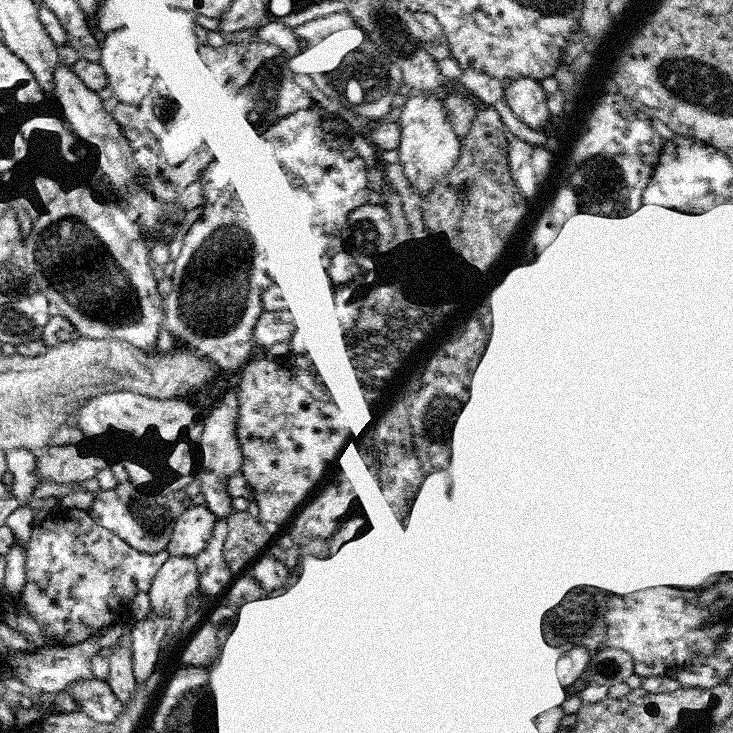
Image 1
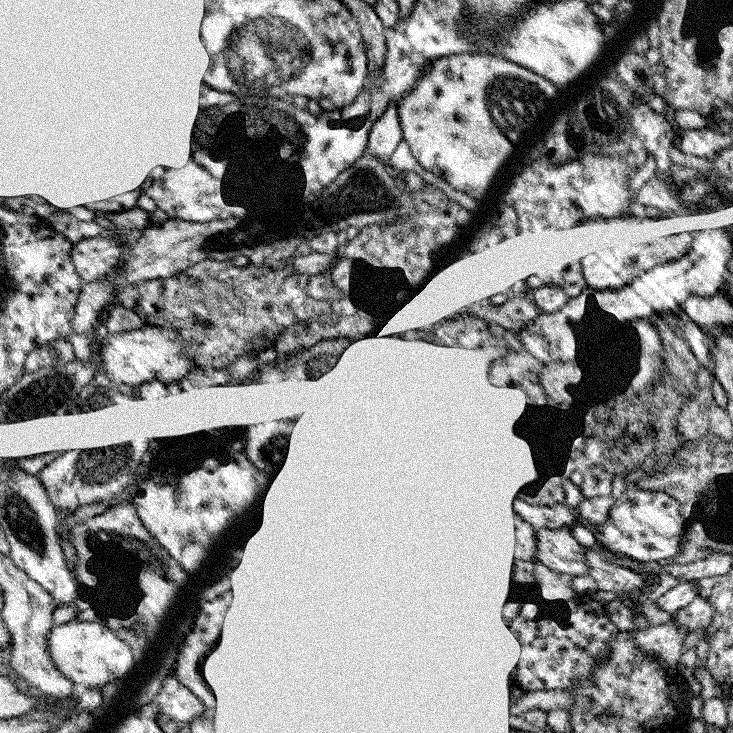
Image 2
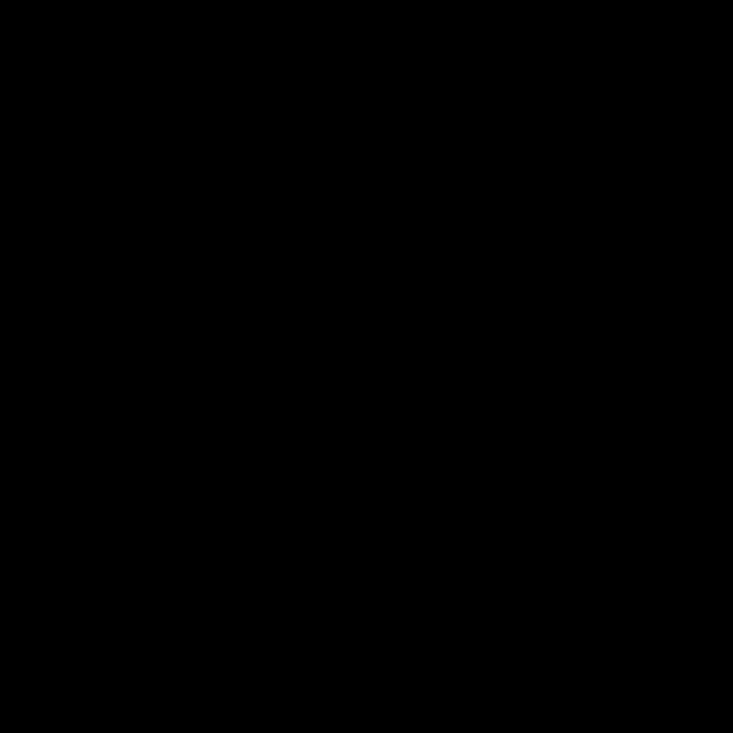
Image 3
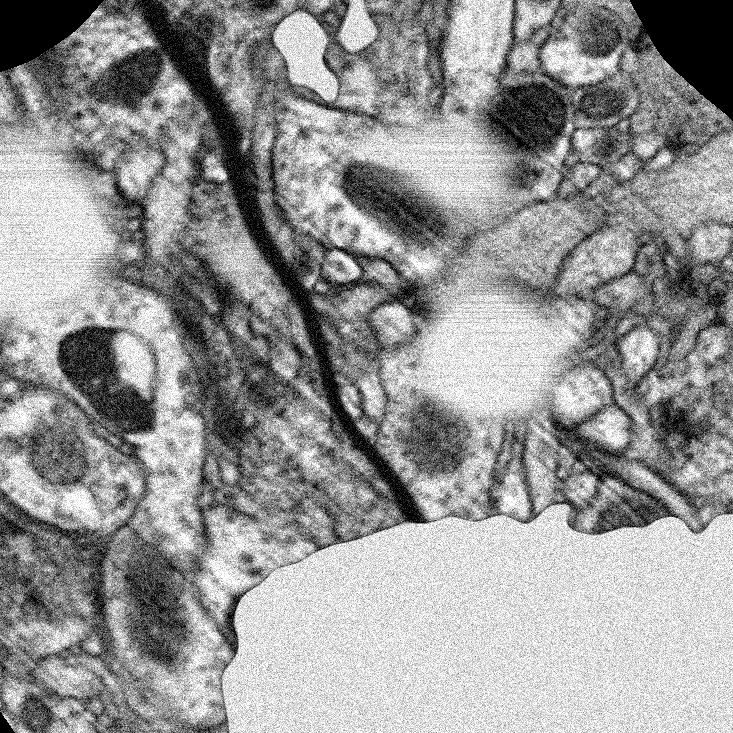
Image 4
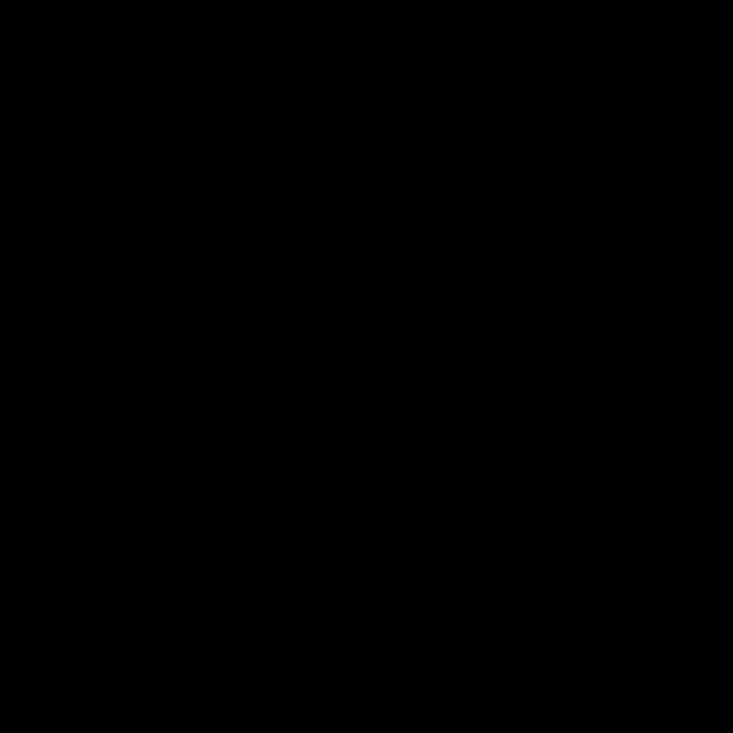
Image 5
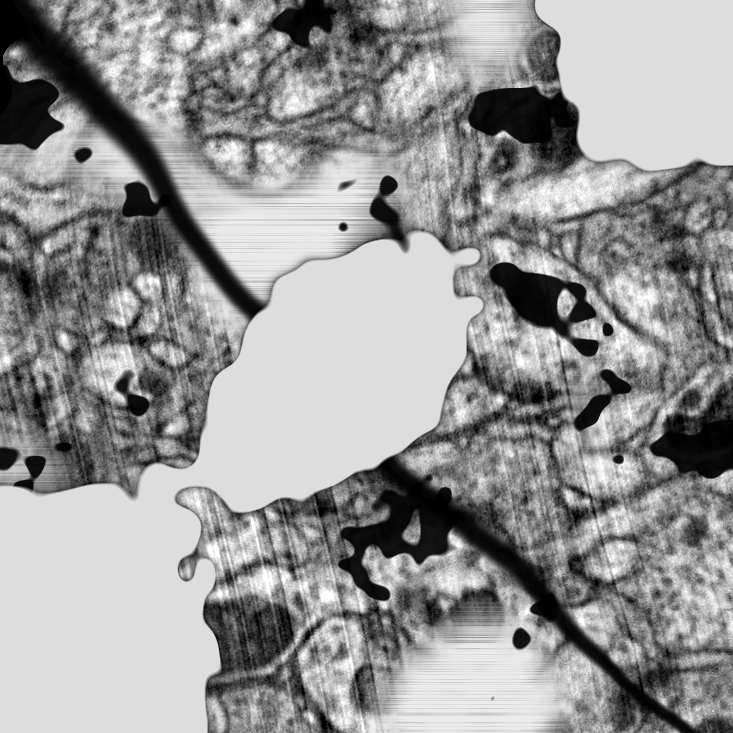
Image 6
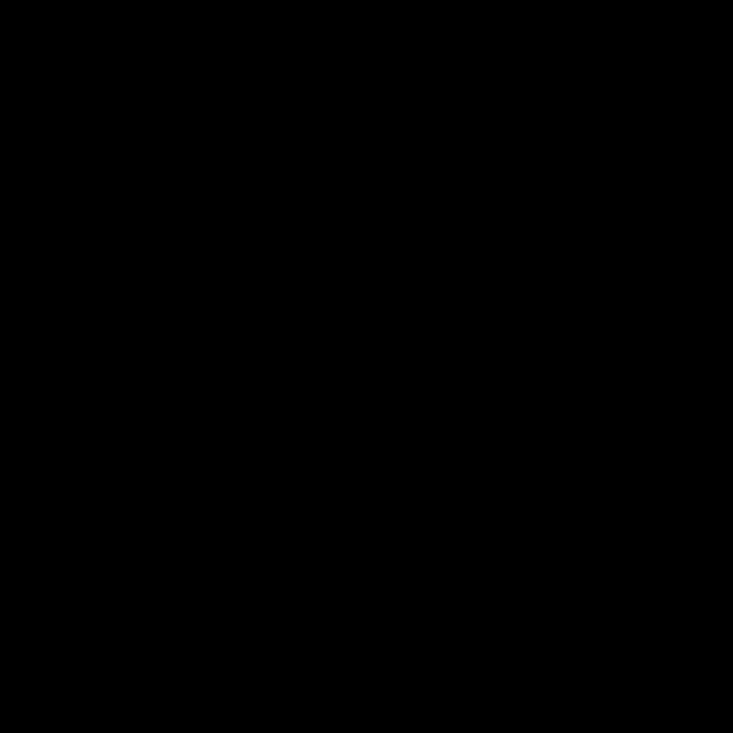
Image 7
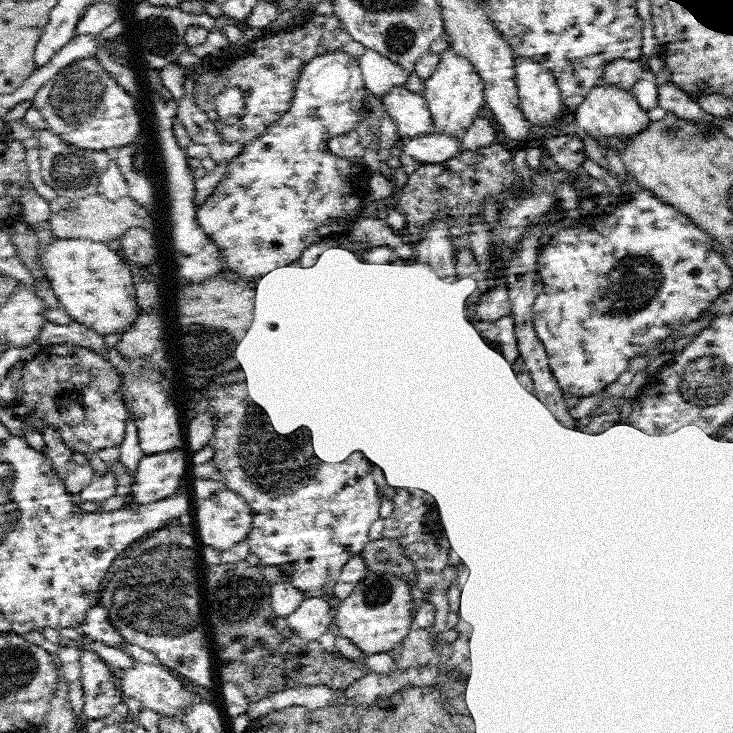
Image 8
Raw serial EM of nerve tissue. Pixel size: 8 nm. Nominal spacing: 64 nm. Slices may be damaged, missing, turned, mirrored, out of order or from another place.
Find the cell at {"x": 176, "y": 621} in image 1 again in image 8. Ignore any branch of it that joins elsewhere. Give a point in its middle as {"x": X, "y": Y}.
{"x": 158, "y": 476}

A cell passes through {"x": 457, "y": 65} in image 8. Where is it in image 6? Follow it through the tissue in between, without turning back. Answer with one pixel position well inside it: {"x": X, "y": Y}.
{"x": 612, "y": 475}

